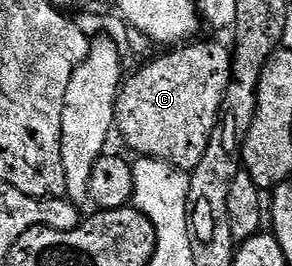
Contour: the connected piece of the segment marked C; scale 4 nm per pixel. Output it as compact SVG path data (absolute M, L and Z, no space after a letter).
M199 42L169 49L161 58L146 63L132 79L129 77L121 85L120 94L116 97L114 130L117 135L124 137L124 142L133 150L133 155L156 158L185 172L191 172L198 160L202 160L202 152L206 152L210 132L222 108L222 96L226 92L232 71L232 55L229 47L220 42Z

